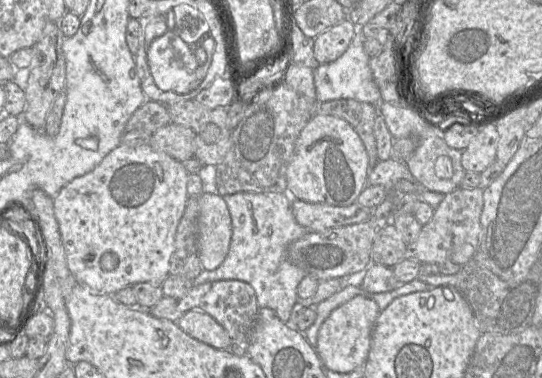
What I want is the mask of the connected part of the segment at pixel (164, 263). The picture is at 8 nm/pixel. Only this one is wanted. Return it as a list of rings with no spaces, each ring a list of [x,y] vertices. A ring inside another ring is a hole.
[[[149,144],[137,147],[119,145],[113,149],[90,172],[76,177],[65,185],[53,199],[53,209],[59,225],[59,232],[64,246],[67,267],[80,285],[85,285],[95,294],[114,295],[117,291],[136,283],[149,283],[161,286],[169,275],[170,258],[174,251],[175,235],[178,224],[189,198],[187,193],[188,172],[183,163],[169,155],[152,148]]]

